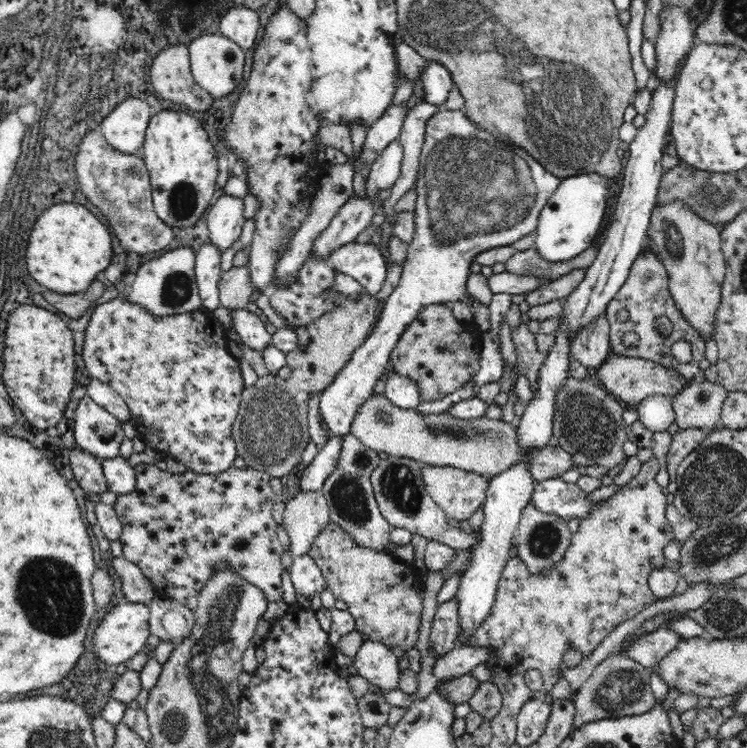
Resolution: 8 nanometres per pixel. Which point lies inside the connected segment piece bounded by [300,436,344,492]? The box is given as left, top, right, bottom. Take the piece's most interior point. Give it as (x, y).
(313, 478)

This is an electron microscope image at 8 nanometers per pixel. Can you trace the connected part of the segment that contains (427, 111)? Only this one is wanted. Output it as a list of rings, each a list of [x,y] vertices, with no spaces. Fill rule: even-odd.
[[[420,102],[418,106],[408,110],[402,134],[398,136],[404,148],[402,172],[400,172],[398,182],[392,188],[392,196],[386,202],[398,204],[410,190],[416,190],[418,172],[420,172],[420,156],[422,156],[422,148],[426,142],[426,122],[440,110],[444,108],[436,104],[428,104],[428,102]]]

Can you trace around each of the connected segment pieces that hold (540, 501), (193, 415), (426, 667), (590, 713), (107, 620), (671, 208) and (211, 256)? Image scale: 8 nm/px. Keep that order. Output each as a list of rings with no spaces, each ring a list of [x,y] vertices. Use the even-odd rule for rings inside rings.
[[[550,478],[536,484],[530,502],[546,514],[560,516],[562,520],[580,518],[584,520],[596,502],[588,502],[588,492],[576,484],[568,484],[562,478]]]
[[[116,298],[92,308],[82,358],[94,380],[106,382],[124,398],[138,436],[146,446],[166,458],[174,458],[196,474],[222,474],[238,458],[234,422],[246,388],[240,362],[230,354],[226,336],[228,330],[214,316],[186,312],[160,318],[138,304],[130,304],[130,300]]]
[[[426,572],[424,576],[424,600],[422,600],[422,620],[420,620],[420,630],[418,630],[418,642],[416,642],[416,650],[420,650],[422,658],[420,658],[420,674],[418,674],[418,692],[416,692],[416,702],[426,700],[438,686],[440,682],[436,680],[432,666],[436,662],[436,658],[432,658],[428,654],[430,648],[430,634],[432,634],[432,624],[438,612],[438,592],[442,590],[446,578],[438,572]]]
[[[612,656],[596,666],[590,680],[576,692],[576,716],[574,730],[582,724],[590,724],[596,720],[616,720],[624,716],[640,716],[652,710],[656,698],[652,694],[652,670],[640,666],[628,656]]]
[[[114,604],[114,608],[102,618],[100,626],[94,632],[92,644],[96,650],[96,658],[110,666],[118,666],[132,660],[138,652],[146,648],[146,642],[152,638],[150,616],[152,614],[148,604]]]
[[[670,202],[658,204],[652,210],[648,238],[652,240],[652,252],[660,258],[662,266],[668,272],[668,290],[682,318],[696,330],[702,340],[708,340],[716,330],[716,312],[722,302],[722,284],[726,278],[726,260],[722,252],[722,236],[720,228],[704,222],[698,214],[694,214],[686,202]]]
[[[210,240],[198,248],[196,252],[196,282],[200,288],[200,298],[202,298],[202,308],[216,310],[220,304],[220,280],[222,280],[222,270],[220,270],[220,256],[222,252],[218,246],[214,246]]]

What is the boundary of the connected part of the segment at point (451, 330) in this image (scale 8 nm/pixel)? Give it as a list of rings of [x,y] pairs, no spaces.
[[[426,306],[426,310],[406,326],[390,354],[390,364],[396,374],[414,380],[424,400],[444,400],[448,394],[474,380],[480,370],[480,348],[474,346],[474,338],[462,338],[462,334],[466,334],[466,328],[454,318],[450,306]]]

